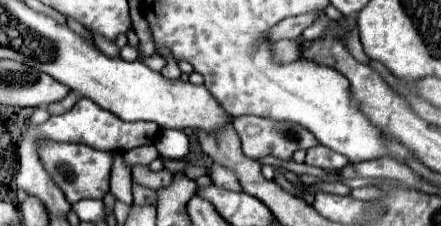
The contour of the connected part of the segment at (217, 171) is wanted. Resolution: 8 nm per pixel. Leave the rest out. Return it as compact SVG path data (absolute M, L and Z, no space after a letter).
M212 165L212 181L218 187L230 189L230 191L240 191L240 183L236 181L236 177L232 175L232 171L228 171L226 167L220 165Z

